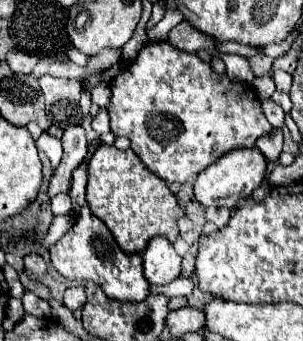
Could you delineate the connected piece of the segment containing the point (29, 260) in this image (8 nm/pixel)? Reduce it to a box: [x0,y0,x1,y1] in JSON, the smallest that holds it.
[23,254,47,278]

